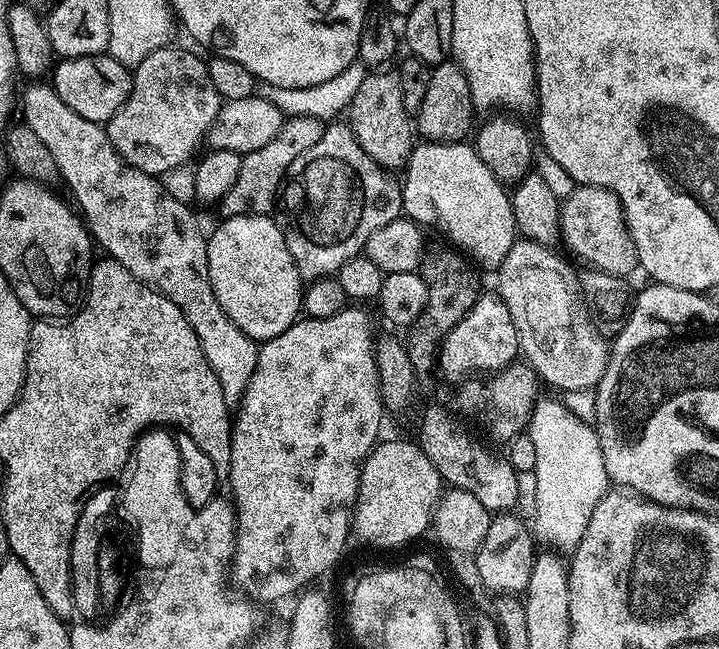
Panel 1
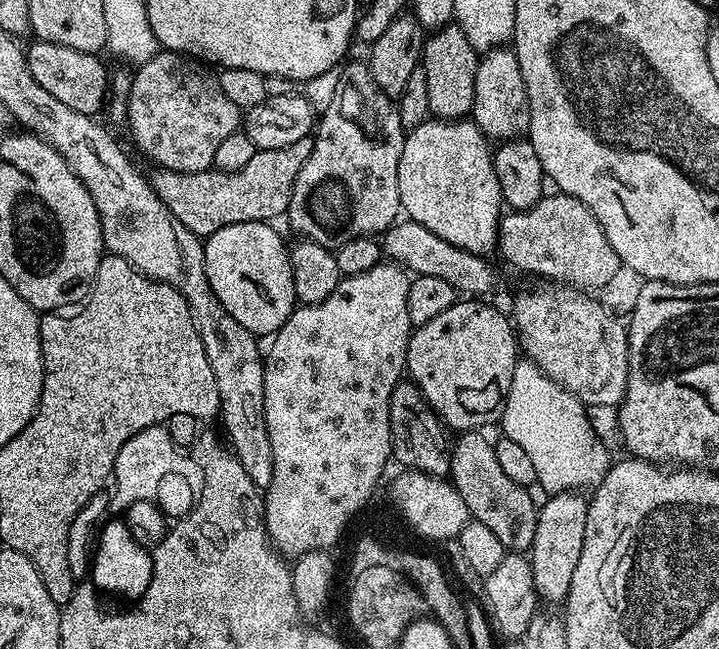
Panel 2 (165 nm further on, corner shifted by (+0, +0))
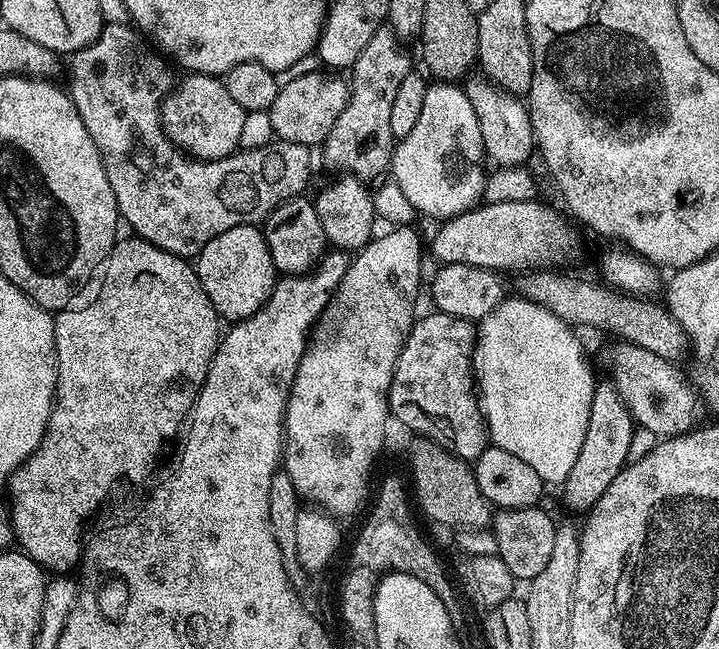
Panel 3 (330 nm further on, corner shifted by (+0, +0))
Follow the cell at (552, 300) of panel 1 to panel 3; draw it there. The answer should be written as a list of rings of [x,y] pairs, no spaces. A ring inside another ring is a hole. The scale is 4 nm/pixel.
[[[625,344],[615,345],[612,352],[612,377],[610,383],[622,402],[628,407],[633,421],[649,432],[652,438],[683,436],[693,431],[696,420],[696,404],[698,396],[693,385],[680,377],[675,363],[658,358],[658,354],[650,354],[650,350],[642,350],[642,346]]]

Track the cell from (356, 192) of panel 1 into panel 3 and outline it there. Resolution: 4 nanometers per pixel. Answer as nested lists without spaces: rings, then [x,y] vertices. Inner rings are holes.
[[[385,26],[377,30],[370,42],[366,42],[366,50],[362,50],[353,62],[348,104],[342,114],[338,114],[338,122],[334,122],[322,145],[324,160],[330,167],[341,168],[341,173],[351,174],[365,182],[371,181],[371,176],[380,176],[383,172],[385,175],[389,171],[394,147],[390,105],[394,103],[402,78],[406,78],[406,74],[414,68],[403,48],[391,28]]]

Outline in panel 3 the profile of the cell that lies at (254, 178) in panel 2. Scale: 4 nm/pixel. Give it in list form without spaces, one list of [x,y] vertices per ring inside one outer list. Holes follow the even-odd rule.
[[[105,23],[104,28],[100,31],[99,38],[94,43],[79,48],[70,56],[70,60],[72,60],[72,88],[70,87],[70,95],[74,106],[78,110],[78,118],[82,118],[82,126],[86,126],[90,138],[94,138],[94,146],[98,146],[98,154],[102,158],[106,178],[110,178],[110,190],[114,190],[114,198],[118,202],[121,221],[125,225],[129,224],[132,227],[129,229],[135,235],[139,236],[141,240],[148,240],[154,246],[158,246],[175,256],[195,258],[202,250],[202,246],[206,242],[210,242],[210,238],[218,238],[218,234],[223,234],[225,230],[234,230],[234,226],[242,226],[243,224],[259,225],[267,220],[269,214],[282,202],[292,200],[295,196],[305,195],[306,190],[304,190],[304,187],[307,186],[308,179],[312,176],[312,156],[308,153],[311,151],[307,144],[276,140],[261,148],[237,151],[235,154],[221,160],[197,160],[181,152],[176,145],[169,142],[168,137],[164,135],[163,126],[160,125],[160,106],[164,103],[165,96],[172,91],[174,79],[172,80],[172,72],[168,69],[169,61],[159,51],[151,50],[152,52],[148,52],[147,47],[149,48],[149,45],[146,43],[145,37],[135,27],[128,24]]]

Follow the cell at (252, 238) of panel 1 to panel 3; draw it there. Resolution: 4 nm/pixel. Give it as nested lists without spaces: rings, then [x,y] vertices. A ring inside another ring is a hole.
[[[254,224],[234,226],[234,230],[225,230],[218,238],[210,238],[195,256],[194,267],[217,316],[228,322],[250,318],[250,314],[272,297],[278,279],[270,258],[270,246],[266,246],[263,231]]]

